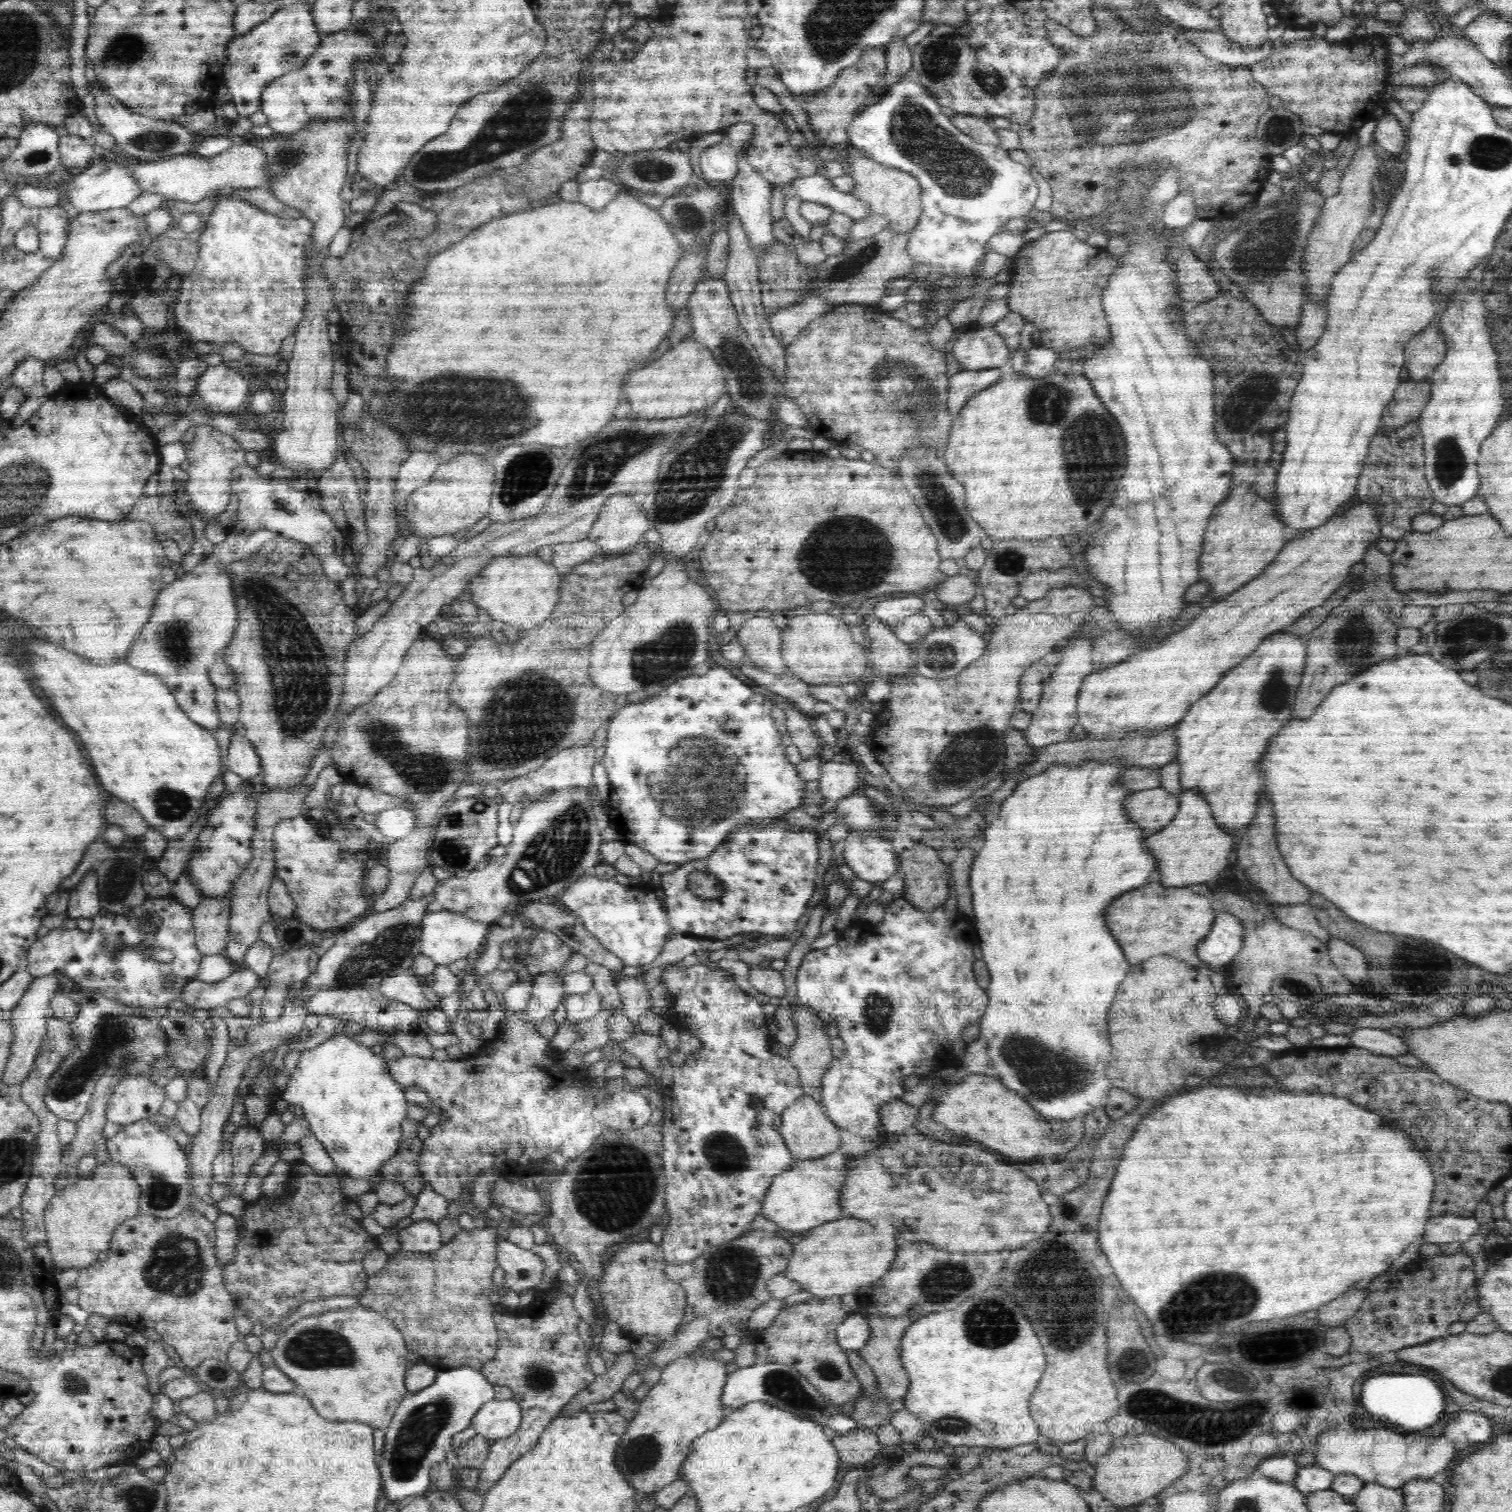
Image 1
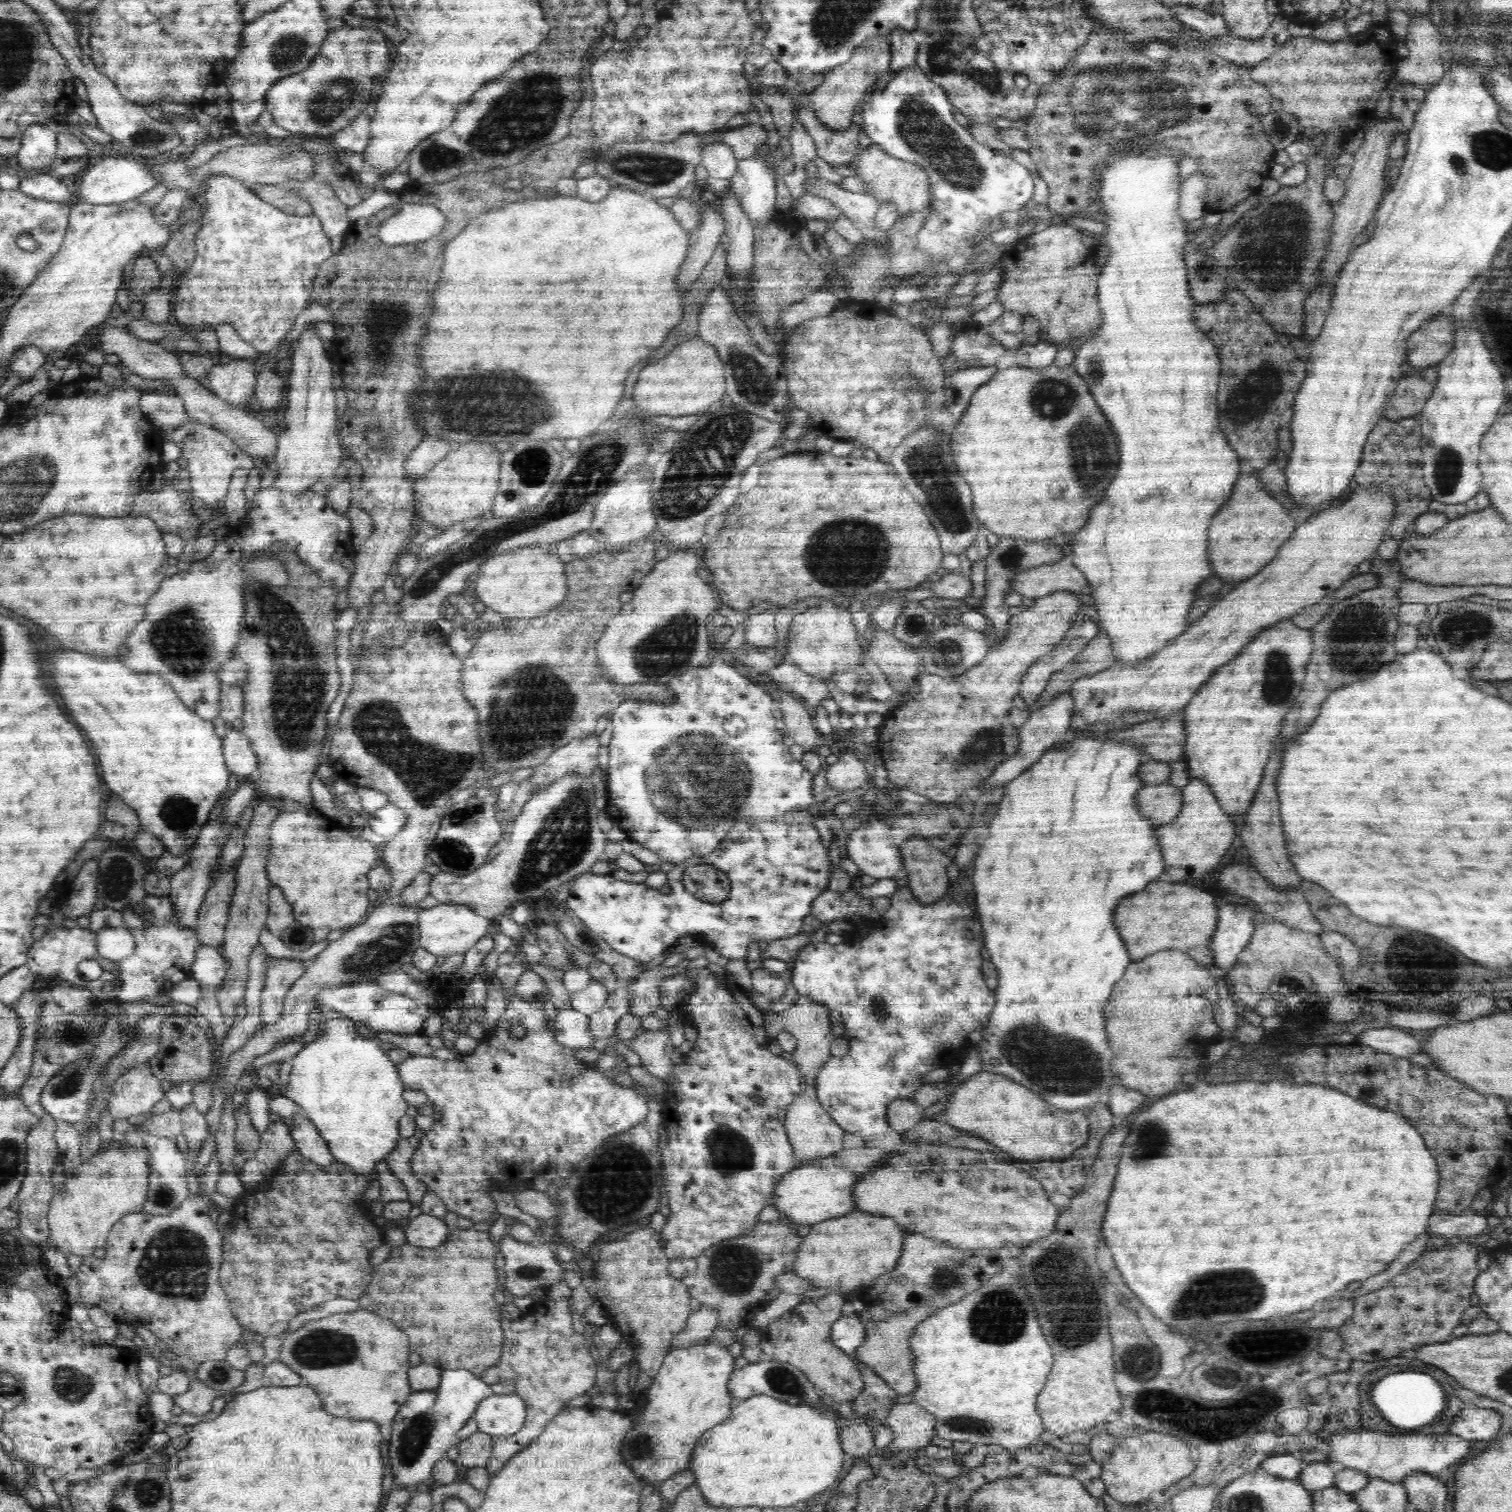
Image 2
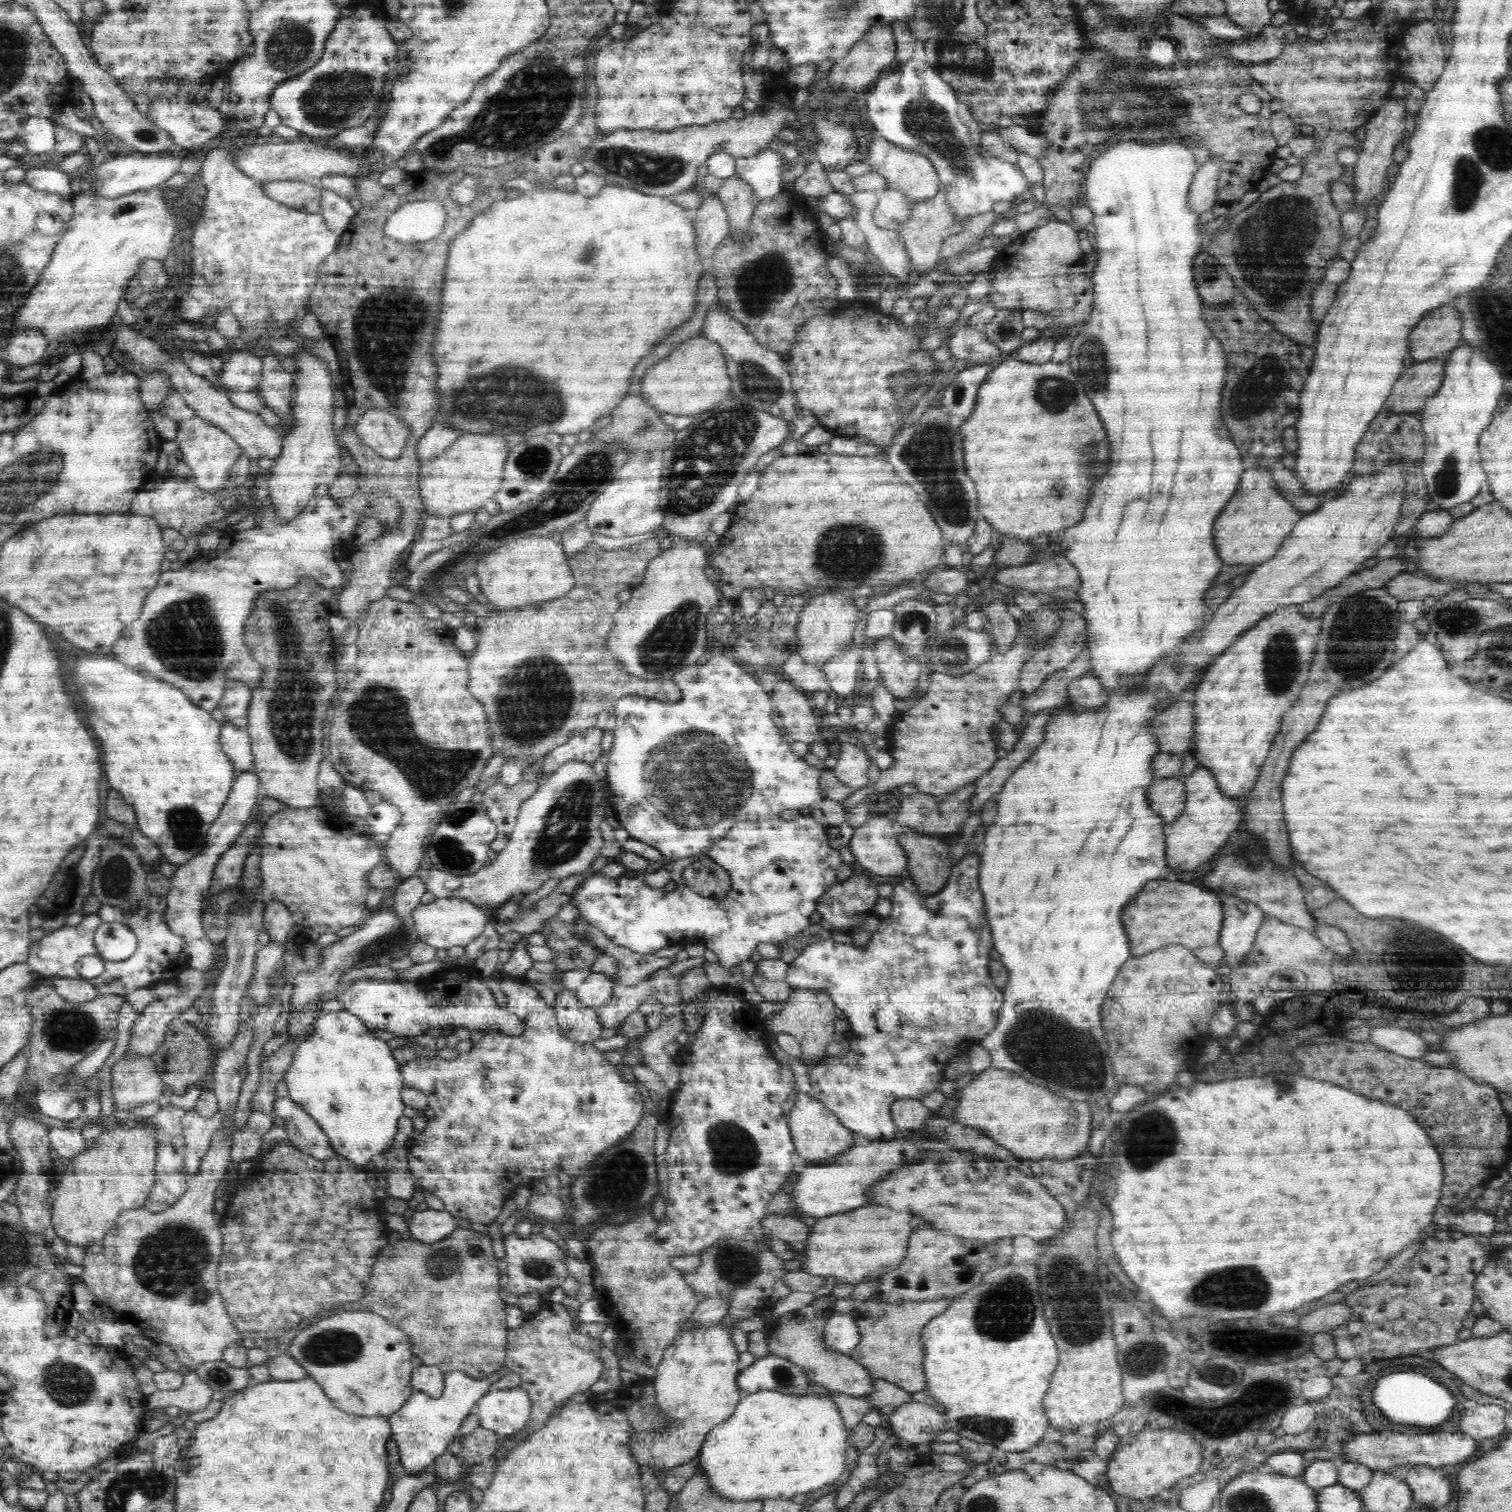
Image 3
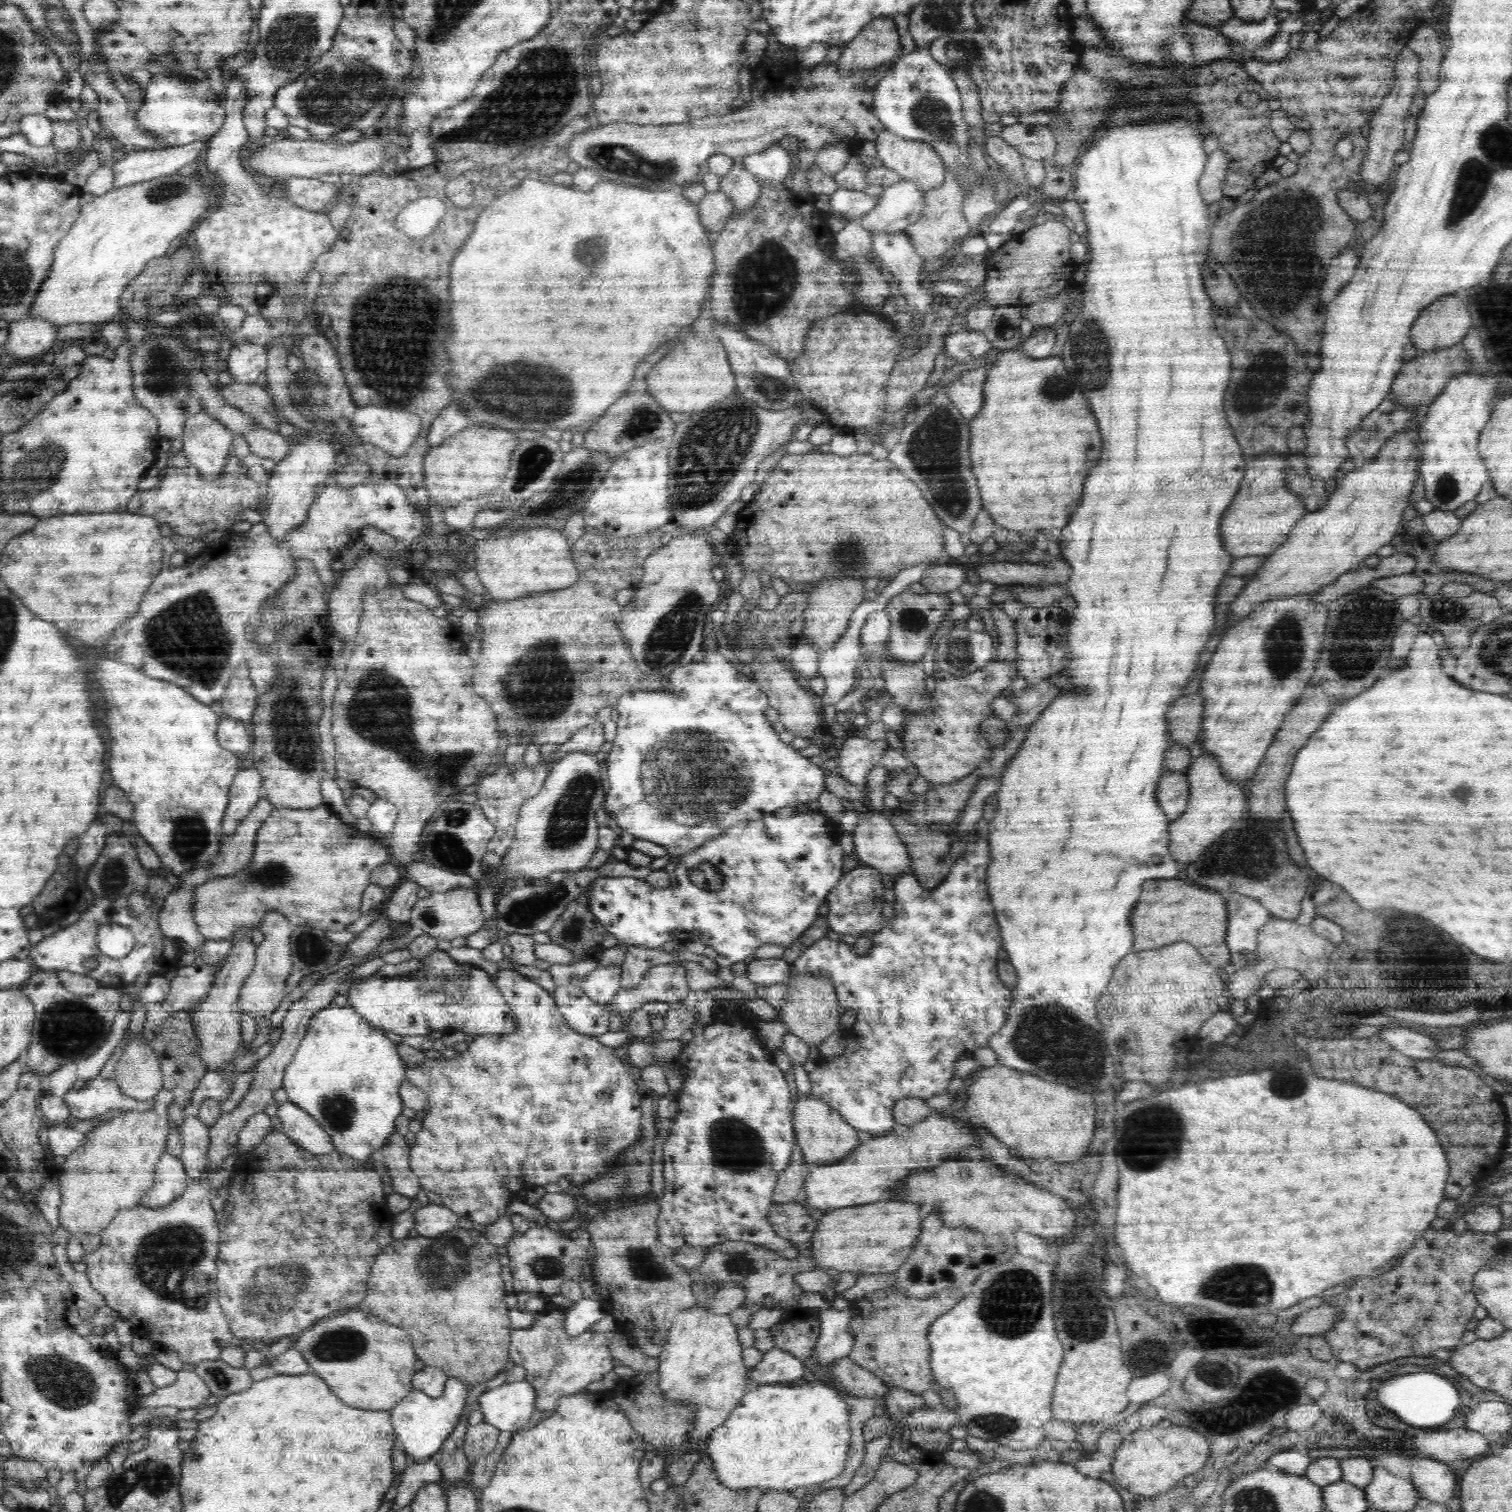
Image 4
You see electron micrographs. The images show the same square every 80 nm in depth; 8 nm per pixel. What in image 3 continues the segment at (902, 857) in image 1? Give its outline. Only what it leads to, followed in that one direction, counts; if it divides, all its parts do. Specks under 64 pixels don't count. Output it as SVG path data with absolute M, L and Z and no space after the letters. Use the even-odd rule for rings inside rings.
M905 827L898 840L907 858L909 878L913 880L918 892L926 897L934 896L934 894L940 892L944 888L953 868L952 863L950 863L949 846L944 843L942 838L924 835Z

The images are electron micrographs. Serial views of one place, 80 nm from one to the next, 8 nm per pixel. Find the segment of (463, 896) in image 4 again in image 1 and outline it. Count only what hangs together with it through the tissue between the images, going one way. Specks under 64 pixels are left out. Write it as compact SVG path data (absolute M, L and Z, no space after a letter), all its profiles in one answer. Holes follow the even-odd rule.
M442 909L438 912L427 912L422 918L420 949L424 957L432 960L436 966L449 967L457 960L467 958L470 952L484 946L485 939L489 932L490 924L474 922L463 914L454 914L449 910Z

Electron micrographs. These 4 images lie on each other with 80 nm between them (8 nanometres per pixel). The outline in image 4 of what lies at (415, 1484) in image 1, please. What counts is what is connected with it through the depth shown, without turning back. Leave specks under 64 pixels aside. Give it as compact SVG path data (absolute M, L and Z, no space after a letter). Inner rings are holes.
M456 1377L447 1378L442 1396L436 1398L413 1388L412 1392L409 1392L408 1396L404 1396L400 1400L400 1404L396 1404L391 1410L392 1427L394 1427L400 1450L416 1463L428 1461L435 1455L460 1422L460 1416L466 1406L466 1398L468 1398L470 1390L472 1390L472 1386L462 1383Z

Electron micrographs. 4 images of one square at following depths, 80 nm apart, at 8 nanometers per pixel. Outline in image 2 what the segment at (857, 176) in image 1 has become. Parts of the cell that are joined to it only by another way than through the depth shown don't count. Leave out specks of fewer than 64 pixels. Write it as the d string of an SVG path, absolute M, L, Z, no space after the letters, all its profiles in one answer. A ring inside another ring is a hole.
M872 144L866 150L858 152L852 166L855 168L856 176L867 184L866 193L872 195L879 204L884 202L893 204L900 218L912 212L922 212L929 206L931 195L929 176L918 164L888 156L877 144Z

